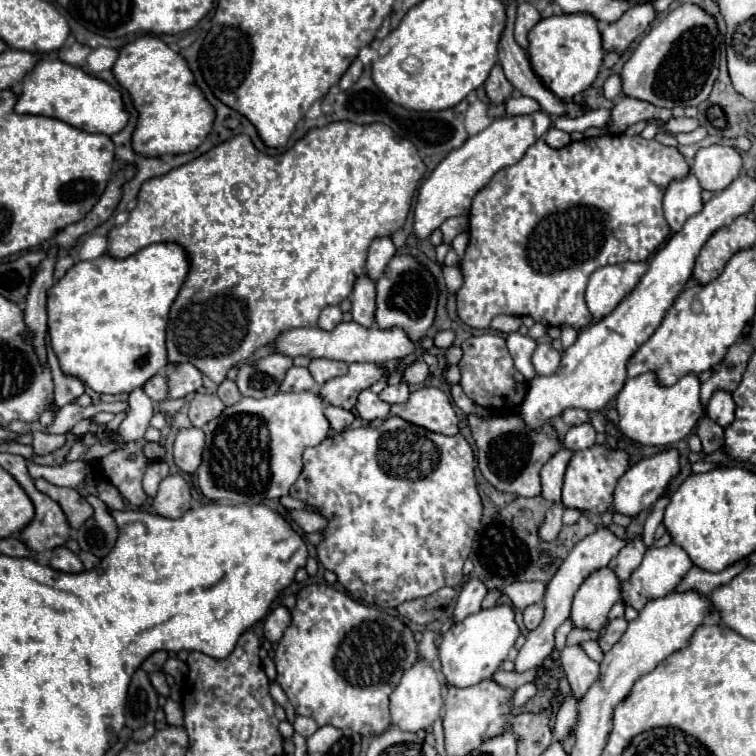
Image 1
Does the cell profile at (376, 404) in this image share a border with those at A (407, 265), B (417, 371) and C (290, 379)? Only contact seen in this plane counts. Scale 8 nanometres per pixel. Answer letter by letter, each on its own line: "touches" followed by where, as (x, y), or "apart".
A: apart
B: apart
C: apart

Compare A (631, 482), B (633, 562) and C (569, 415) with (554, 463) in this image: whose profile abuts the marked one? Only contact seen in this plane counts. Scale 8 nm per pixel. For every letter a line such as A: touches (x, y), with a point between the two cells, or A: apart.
A: apart
B: apart
C: apart

